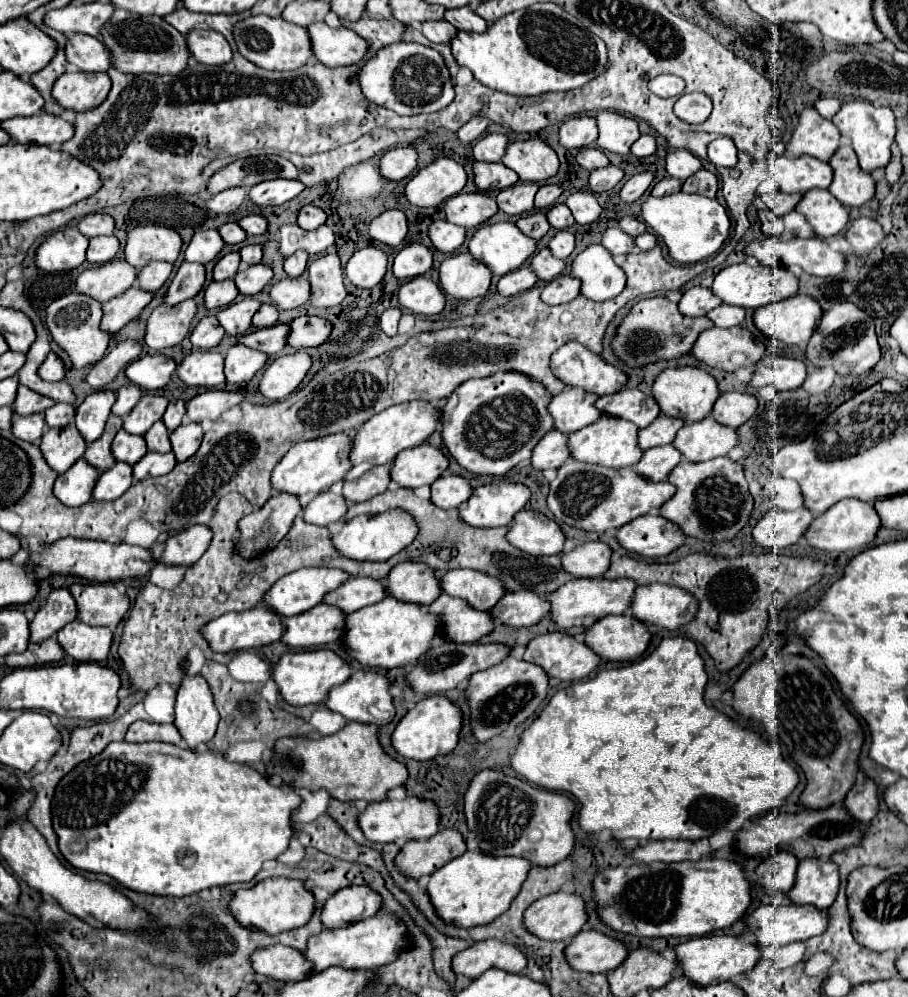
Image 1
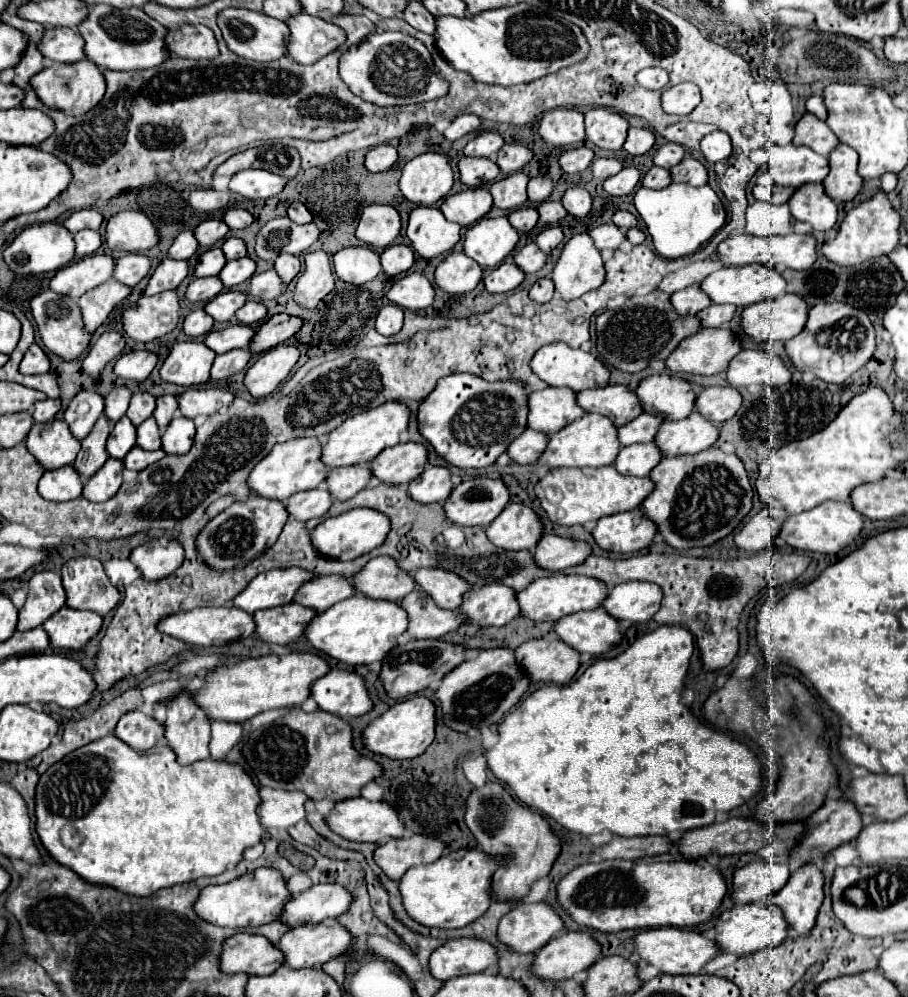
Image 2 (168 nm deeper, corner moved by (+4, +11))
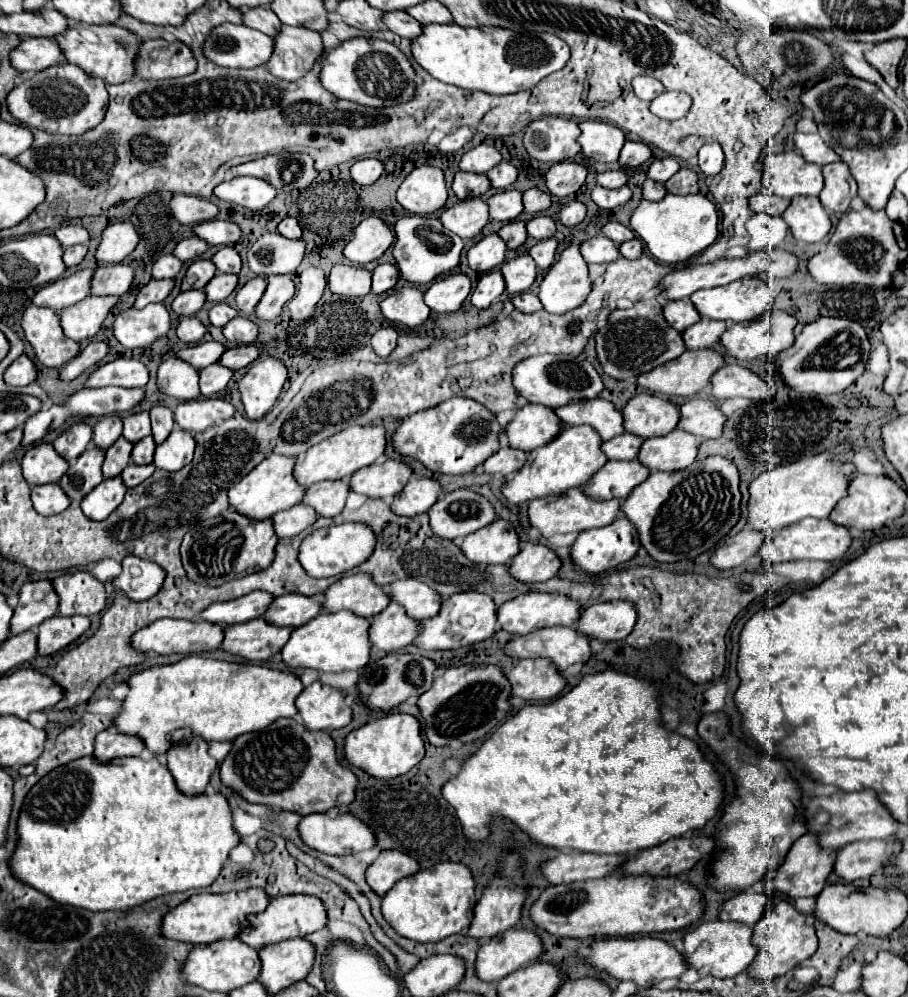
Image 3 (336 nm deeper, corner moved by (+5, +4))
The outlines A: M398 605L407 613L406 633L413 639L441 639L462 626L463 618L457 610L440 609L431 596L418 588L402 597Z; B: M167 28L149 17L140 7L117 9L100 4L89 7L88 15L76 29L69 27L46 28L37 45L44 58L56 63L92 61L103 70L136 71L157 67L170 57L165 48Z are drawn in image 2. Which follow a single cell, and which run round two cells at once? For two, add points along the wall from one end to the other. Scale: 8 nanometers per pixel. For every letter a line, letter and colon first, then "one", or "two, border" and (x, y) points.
A: one
B: two, border (75, 29), (83, 42), (85, 58)

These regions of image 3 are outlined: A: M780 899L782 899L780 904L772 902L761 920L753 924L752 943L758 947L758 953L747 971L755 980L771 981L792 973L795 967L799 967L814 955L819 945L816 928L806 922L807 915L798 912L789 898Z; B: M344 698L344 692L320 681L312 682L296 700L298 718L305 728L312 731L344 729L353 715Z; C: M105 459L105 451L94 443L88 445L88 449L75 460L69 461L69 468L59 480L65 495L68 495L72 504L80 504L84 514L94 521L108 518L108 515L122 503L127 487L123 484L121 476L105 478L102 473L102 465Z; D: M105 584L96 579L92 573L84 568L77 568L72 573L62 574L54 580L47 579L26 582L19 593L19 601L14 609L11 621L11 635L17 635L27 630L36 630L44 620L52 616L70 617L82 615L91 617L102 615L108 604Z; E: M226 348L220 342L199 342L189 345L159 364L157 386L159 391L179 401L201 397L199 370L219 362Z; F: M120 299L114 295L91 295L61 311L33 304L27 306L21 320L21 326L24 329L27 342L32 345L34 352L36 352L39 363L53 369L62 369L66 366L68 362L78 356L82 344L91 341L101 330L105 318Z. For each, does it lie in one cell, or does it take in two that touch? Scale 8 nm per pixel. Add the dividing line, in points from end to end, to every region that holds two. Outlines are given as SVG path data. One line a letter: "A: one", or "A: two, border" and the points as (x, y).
A: one
B: one
C: two, border (105, 478), (91, 490), (80, 503)
D: two, border (52, 581), (51, 585), (58, 599), (57, 614)
E: two, border (176, 354), (187, 361), (198, 370)
F: two, border (59, 311), (59, 320), (63, 332), (81, 344)

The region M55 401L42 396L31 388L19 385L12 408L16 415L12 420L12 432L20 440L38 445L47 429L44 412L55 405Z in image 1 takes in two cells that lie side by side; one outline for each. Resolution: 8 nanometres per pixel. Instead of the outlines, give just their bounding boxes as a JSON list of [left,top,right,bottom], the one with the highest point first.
[[12,385,55,416],[12,413,47,445]]

